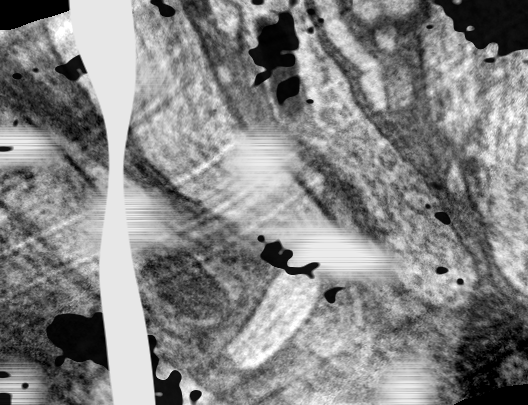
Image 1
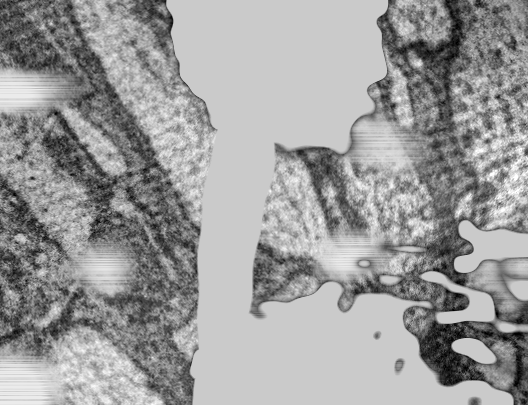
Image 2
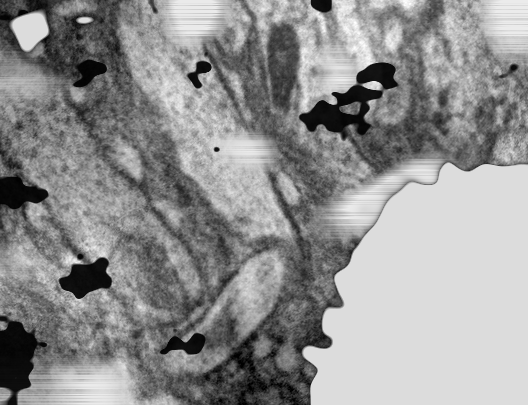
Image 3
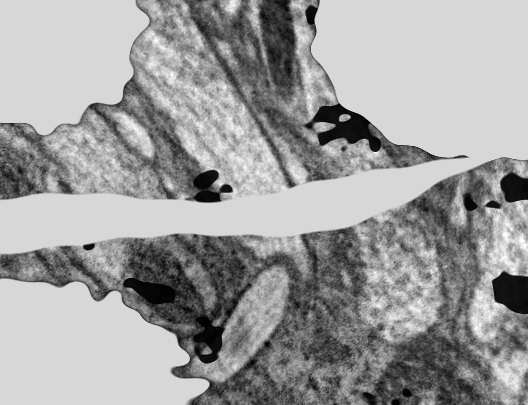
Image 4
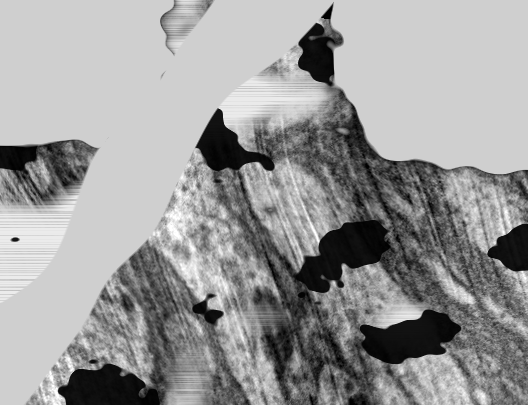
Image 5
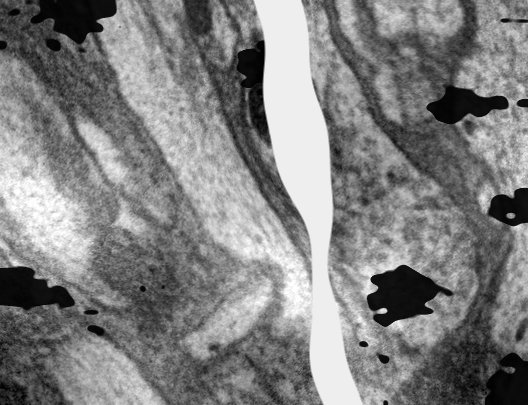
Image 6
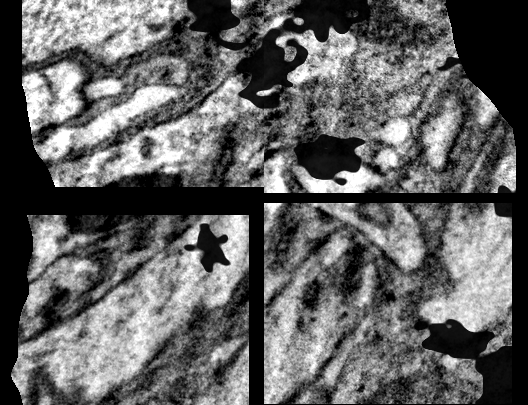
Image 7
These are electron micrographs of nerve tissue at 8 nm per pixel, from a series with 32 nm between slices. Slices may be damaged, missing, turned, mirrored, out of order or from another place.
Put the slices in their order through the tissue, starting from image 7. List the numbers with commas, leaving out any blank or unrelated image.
7, 3, 4, 1, 2, 6, 5

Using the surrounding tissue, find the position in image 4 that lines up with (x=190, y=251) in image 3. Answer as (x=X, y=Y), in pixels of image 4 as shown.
(x=205, y=265)

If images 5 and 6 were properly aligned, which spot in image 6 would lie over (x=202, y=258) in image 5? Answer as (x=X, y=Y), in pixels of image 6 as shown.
(x=372, y=172)

